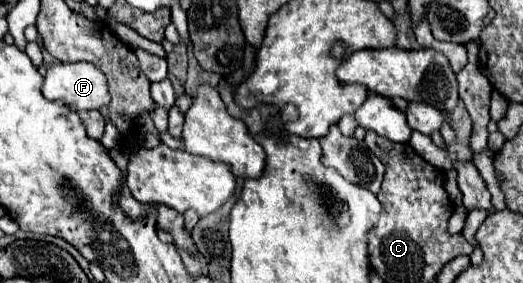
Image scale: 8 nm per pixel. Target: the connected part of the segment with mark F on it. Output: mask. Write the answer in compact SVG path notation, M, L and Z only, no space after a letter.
M55 63L47 69L45 83L43 83L43 95L51 101L67 101L71 109L83 111L83 109L103 109L111 101L111 95L107 91L107 79L103 71L99 71L91 63Z

